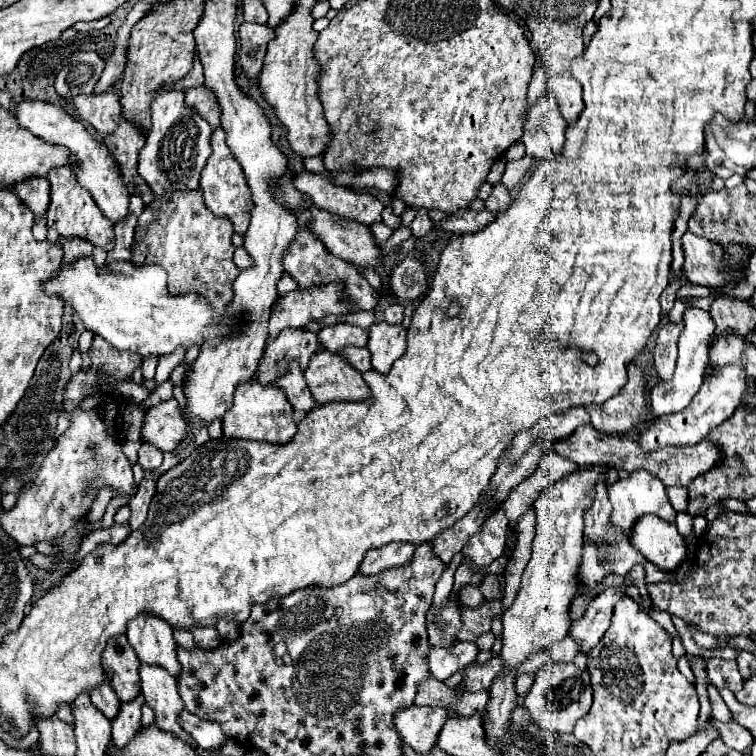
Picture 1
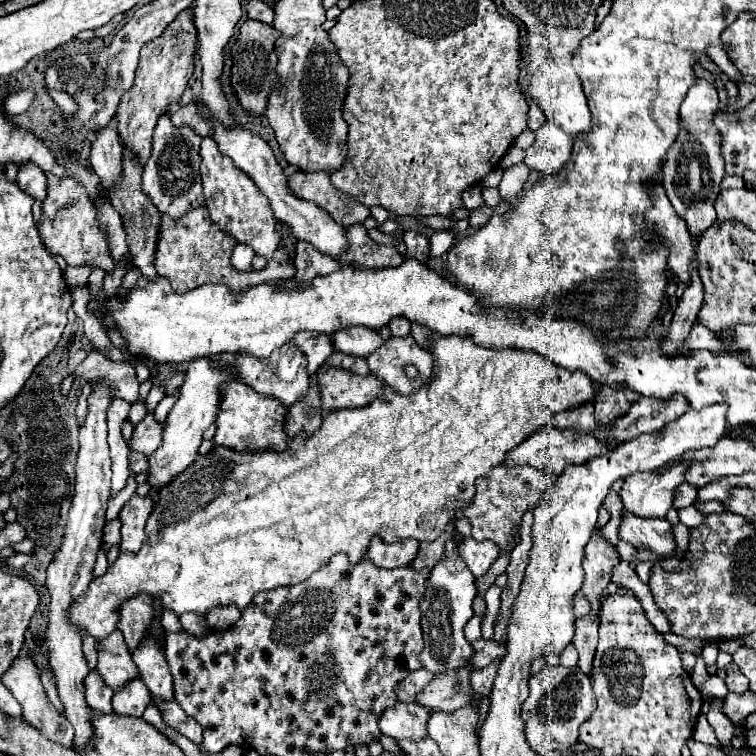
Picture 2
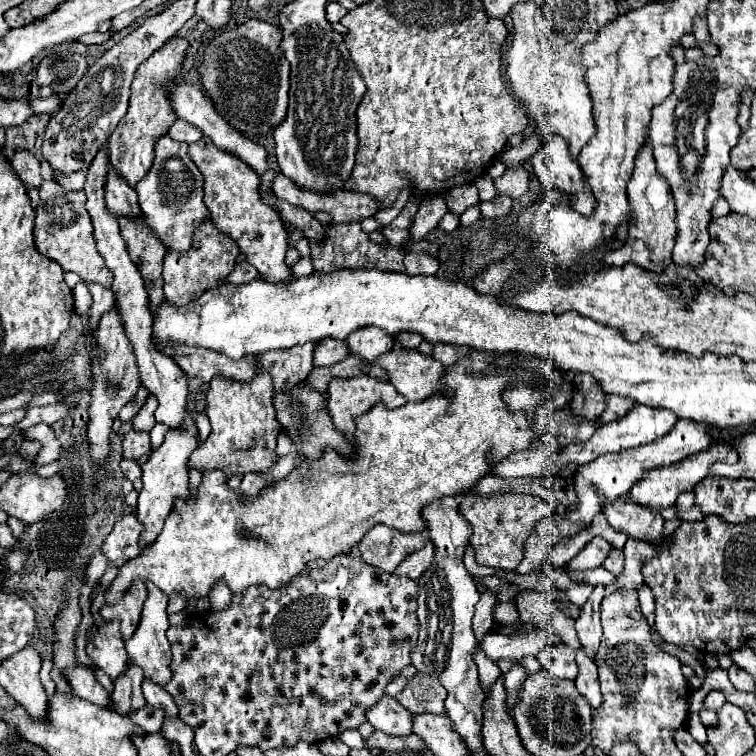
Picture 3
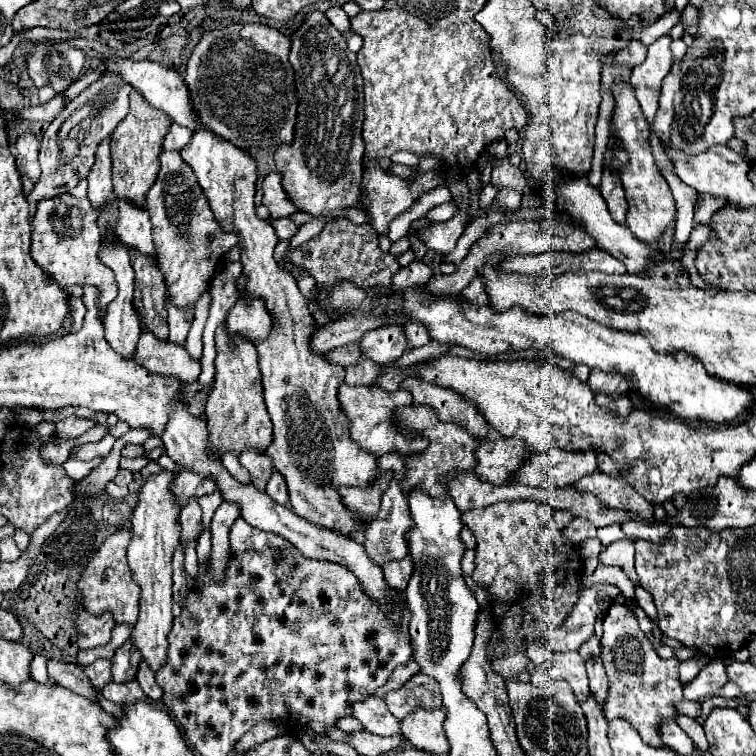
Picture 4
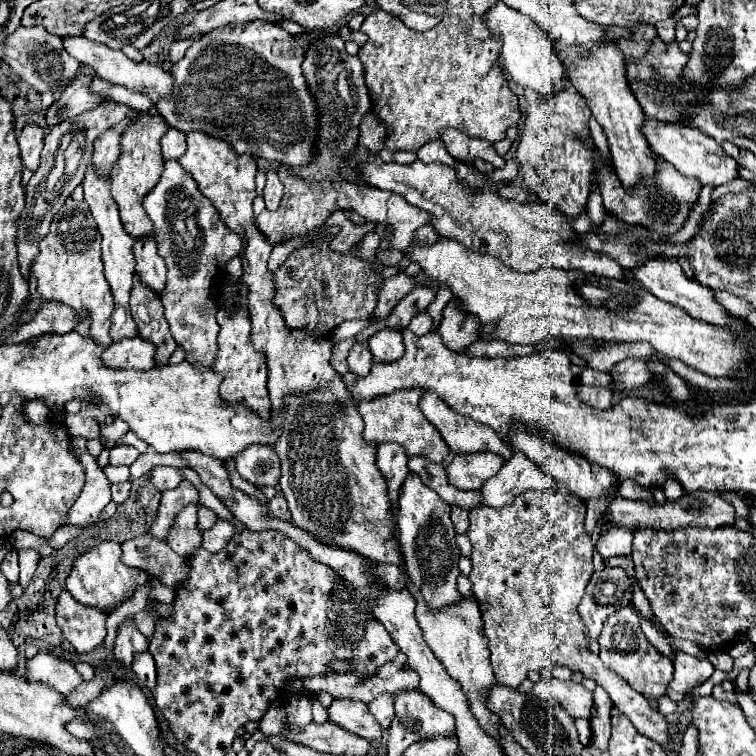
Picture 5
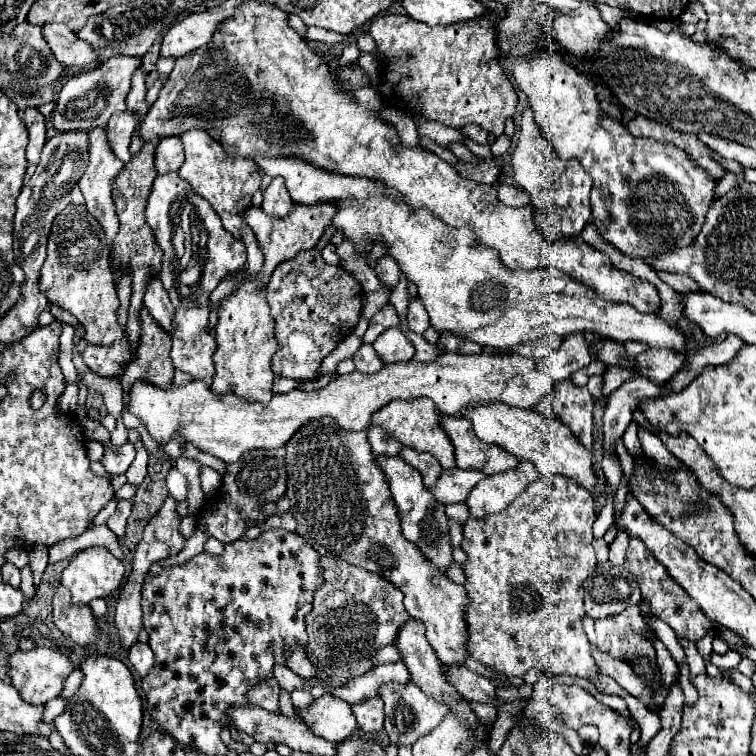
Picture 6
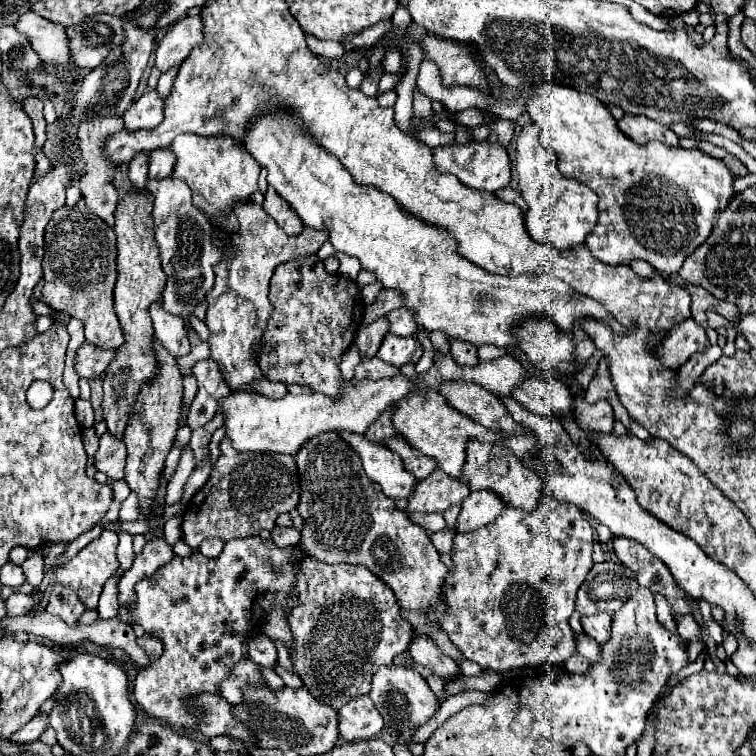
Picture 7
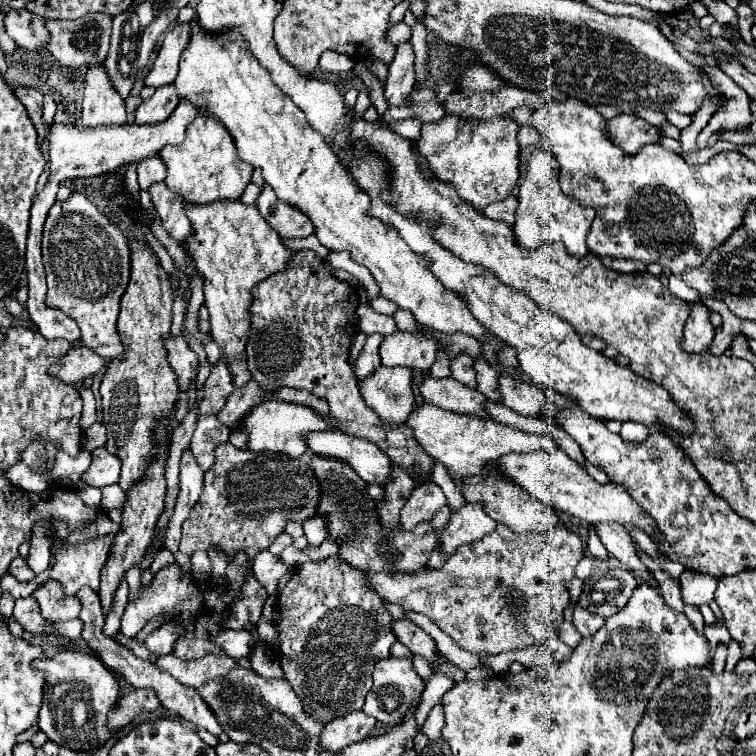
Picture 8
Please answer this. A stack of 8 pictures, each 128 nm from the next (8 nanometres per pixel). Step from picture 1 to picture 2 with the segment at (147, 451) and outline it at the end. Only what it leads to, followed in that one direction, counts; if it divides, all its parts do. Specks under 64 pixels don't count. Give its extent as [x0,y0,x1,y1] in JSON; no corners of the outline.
[128,452,148,474]

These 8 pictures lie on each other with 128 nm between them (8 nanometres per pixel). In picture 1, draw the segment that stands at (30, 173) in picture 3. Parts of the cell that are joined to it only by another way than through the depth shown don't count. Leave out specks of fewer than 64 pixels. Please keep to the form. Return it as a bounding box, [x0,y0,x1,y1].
[14,178,50,216]

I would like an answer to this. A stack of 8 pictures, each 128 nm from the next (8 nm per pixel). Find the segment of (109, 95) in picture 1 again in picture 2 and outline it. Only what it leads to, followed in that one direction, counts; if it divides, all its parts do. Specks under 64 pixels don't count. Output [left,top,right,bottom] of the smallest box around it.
[48,90,122,190]

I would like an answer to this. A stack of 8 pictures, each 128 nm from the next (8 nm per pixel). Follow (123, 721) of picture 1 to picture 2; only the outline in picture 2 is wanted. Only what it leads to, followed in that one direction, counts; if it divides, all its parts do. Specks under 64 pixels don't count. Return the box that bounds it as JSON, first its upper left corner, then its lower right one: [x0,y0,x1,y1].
[112,680,150,716]

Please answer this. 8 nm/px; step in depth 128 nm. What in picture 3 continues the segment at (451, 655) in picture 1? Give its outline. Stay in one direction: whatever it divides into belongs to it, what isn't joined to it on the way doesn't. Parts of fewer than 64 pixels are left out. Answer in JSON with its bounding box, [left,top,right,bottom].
[480,628,562,662]

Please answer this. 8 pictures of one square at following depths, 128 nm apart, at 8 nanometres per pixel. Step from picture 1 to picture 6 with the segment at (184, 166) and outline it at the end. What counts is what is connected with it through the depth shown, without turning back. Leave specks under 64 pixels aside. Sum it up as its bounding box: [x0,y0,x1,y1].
[146,172,246,384]

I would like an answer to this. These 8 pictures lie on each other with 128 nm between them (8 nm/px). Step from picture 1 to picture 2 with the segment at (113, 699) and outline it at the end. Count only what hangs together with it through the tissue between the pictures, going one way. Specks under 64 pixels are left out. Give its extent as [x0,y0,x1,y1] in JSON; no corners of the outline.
[84,670,114,714]

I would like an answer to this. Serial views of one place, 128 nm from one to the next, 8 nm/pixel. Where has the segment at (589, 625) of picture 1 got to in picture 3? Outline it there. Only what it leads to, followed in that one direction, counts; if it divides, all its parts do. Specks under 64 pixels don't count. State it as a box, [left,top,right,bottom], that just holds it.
[576,646,602,708]

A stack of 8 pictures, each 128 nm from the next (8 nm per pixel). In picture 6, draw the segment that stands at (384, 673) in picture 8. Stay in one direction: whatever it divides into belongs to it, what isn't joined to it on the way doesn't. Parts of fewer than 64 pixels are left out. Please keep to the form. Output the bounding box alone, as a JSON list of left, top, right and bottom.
[380,682,450,748]

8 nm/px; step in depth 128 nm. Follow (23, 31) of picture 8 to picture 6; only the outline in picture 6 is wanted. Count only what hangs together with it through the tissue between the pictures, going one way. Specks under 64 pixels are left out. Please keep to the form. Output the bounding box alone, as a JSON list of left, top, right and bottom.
[44,24,100,70]

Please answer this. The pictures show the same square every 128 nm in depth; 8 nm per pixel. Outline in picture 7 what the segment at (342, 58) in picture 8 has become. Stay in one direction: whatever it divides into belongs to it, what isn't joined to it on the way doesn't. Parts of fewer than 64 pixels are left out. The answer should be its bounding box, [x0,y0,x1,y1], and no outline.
[306,34,344,58]

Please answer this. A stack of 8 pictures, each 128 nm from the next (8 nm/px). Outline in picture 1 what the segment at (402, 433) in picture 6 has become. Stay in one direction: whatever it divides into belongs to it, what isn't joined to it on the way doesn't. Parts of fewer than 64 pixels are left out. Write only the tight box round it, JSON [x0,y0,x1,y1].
[304,350,370,404]

